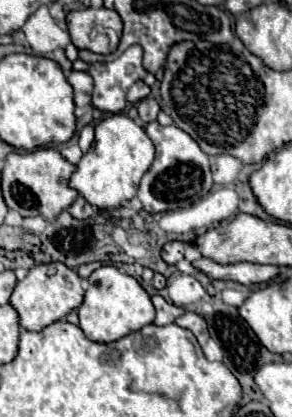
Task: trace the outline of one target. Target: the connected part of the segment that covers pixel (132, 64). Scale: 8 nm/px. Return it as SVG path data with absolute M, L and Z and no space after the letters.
M139 46L127 48L113 62L95 62L89 68L89 74L95 80L93 106L103 112L123 112L127 106L125 90L141 80L147 72L141 66L143 50Z

